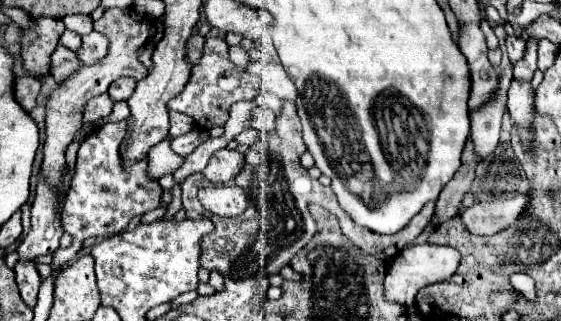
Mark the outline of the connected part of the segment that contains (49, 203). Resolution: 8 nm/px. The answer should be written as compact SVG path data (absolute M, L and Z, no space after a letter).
M38 181L32 203L32 227L18 247L20 261L34 261L40 255L50 255L58 249L62 235L60 213L56 211L56 195L44 181Z

